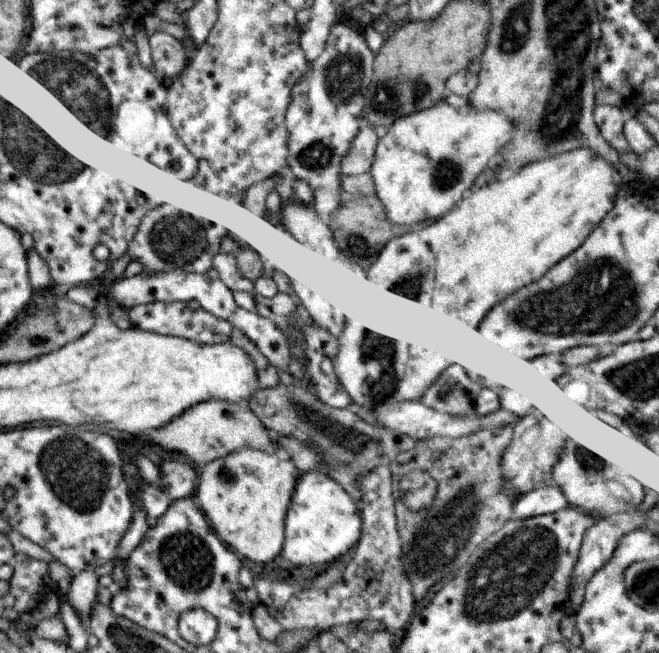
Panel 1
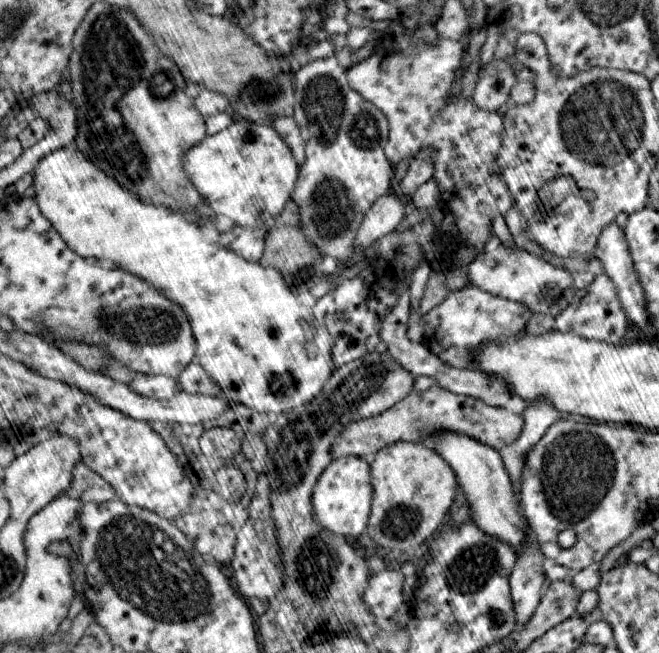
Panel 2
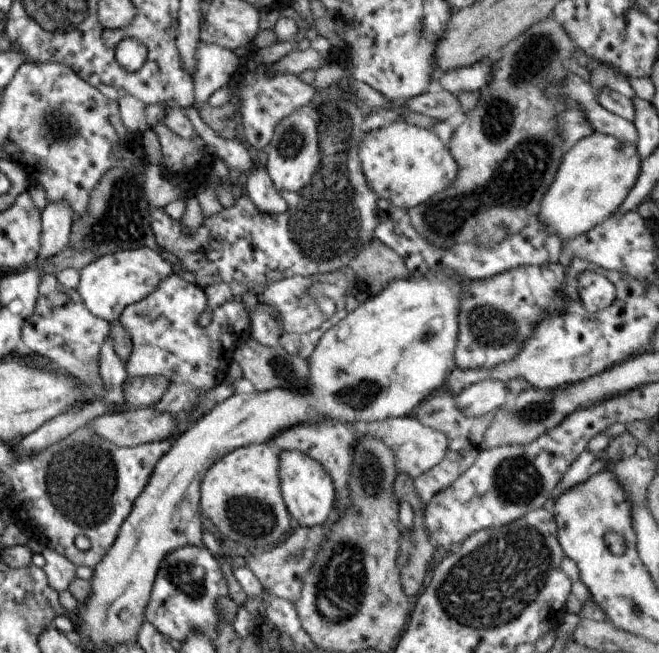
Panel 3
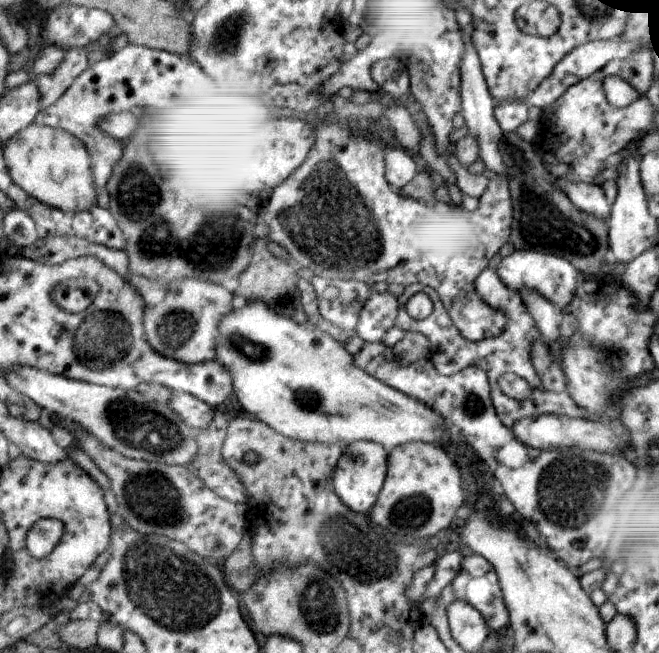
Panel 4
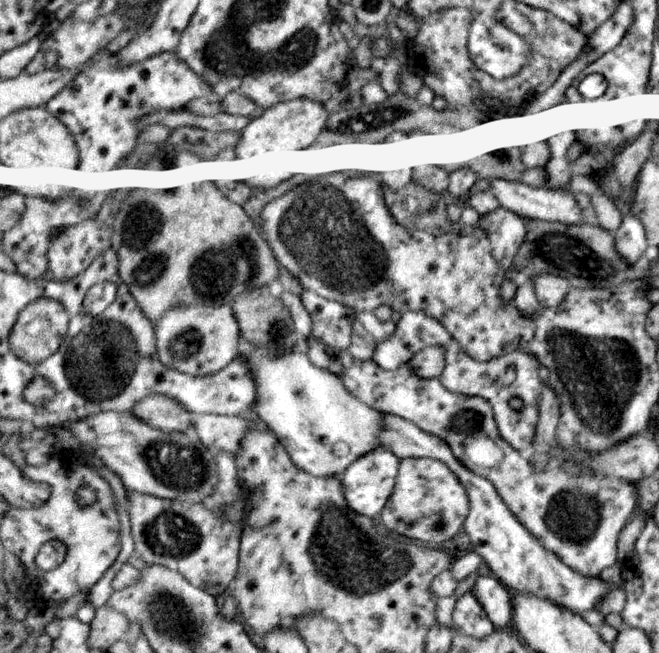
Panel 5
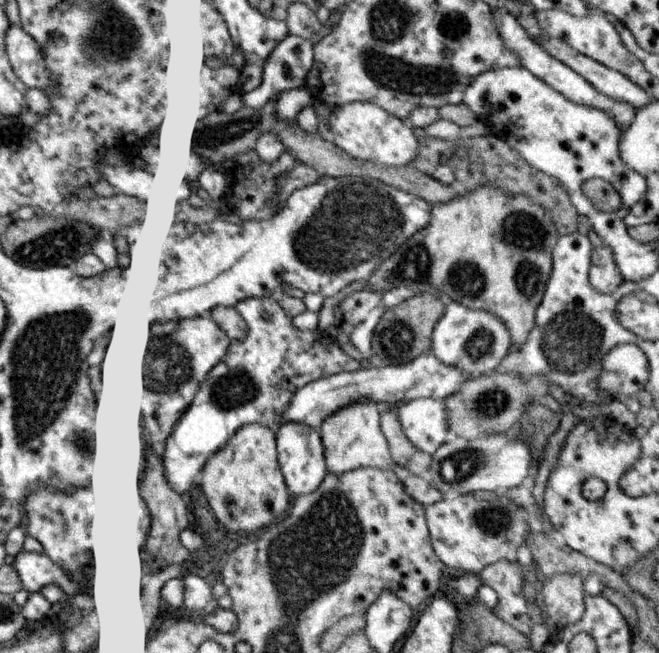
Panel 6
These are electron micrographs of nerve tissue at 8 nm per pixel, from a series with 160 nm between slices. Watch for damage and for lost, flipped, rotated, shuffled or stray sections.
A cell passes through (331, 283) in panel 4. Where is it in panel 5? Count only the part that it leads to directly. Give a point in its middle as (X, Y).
(332, 324)

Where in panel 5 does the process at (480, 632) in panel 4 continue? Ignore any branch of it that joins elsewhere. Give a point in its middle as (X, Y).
(471, 618)

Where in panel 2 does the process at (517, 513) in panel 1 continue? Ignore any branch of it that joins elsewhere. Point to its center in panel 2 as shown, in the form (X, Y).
(92, 488)

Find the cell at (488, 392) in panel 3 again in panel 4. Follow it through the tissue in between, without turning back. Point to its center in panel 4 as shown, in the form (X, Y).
(200, 415)

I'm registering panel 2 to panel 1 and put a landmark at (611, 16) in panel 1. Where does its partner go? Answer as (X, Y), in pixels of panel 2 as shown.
(54, 27)

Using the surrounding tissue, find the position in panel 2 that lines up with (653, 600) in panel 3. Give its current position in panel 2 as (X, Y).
(5, 600)

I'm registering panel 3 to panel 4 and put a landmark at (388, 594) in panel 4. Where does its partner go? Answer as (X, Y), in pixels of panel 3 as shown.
(270, 594)

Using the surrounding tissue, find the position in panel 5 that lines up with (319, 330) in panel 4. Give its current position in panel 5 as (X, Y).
(321, 347)

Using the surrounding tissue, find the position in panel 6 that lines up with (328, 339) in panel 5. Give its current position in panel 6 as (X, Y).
(347, 322)

